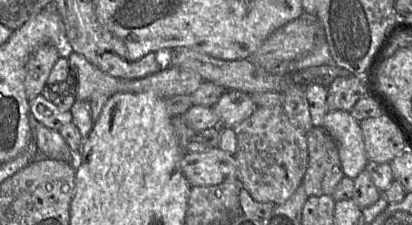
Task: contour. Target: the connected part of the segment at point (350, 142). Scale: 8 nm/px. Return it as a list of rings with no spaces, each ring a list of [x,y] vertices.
[[[330,111],[322,127],[337,142],[344,175],[355,180],[369,162],[359,121],[347,111]]]

